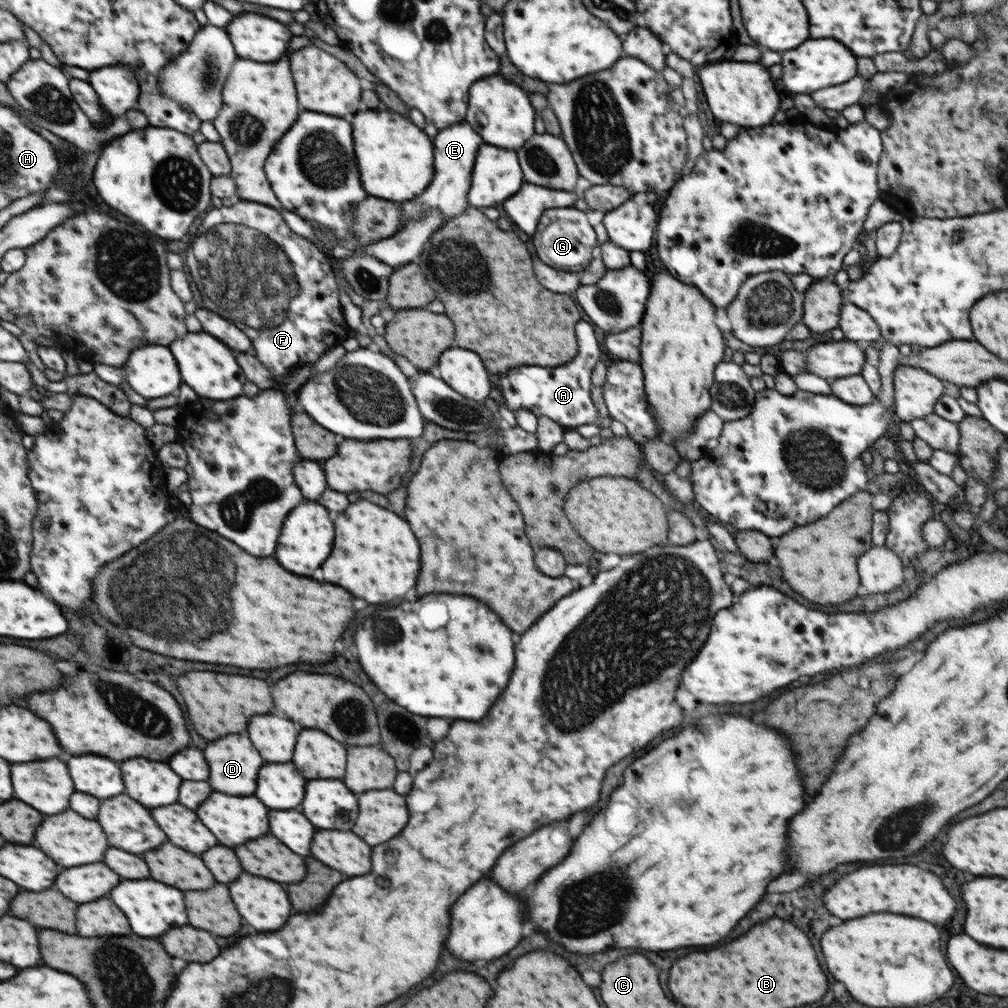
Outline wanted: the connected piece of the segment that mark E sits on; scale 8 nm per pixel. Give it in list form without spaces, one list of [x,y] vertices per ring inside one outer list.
[[[466,120],[438,130],[436,137],[433,138],[434,179],[420,196],[414,198],[412,211],[403,210],[399,228],[404,227],[408,219],[422,219],[425,210],[438,210],[444,215],[444,222],[446,222],[454,219],[468,208],[466,195],[472,185],[472,172],[475,168],[478,150],[482,144],[480,133],[476,133],[476,129],[472,129],[472,125]]]

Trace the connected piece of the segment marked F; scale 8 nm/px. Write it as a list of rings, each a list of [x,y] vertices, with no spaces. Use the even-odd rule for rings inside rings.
[[[236,199],[232,206],[209,210],[192,236],[194,254],[208,272],[204,274],[192,256],[185,261],[202,293],[204,308],[230,321],[252,340],[254,354],[266,369],[272,371],[277,390],[283,390],[280,386],[286,373],[304,363],[315,363],[324,353],[342,345],[350,336],[352,328],[344,316],[339,286],[329,257],[312,241],[294,233],[274,208],[255,201]]]

